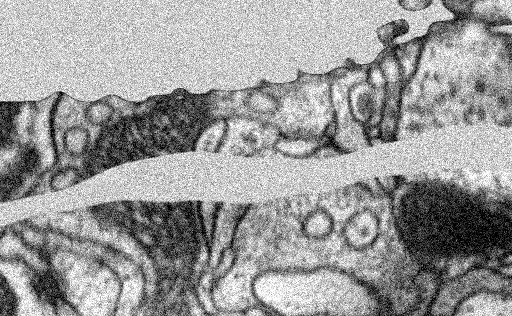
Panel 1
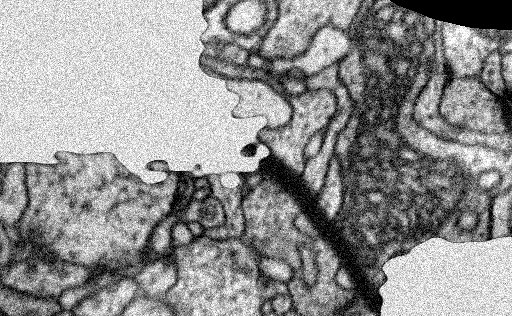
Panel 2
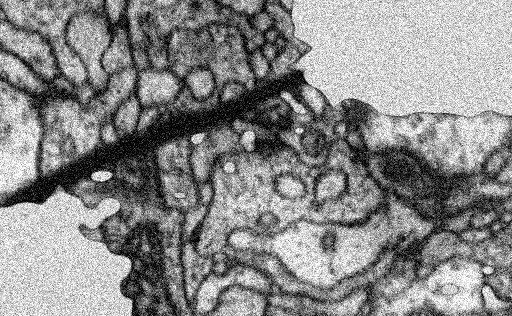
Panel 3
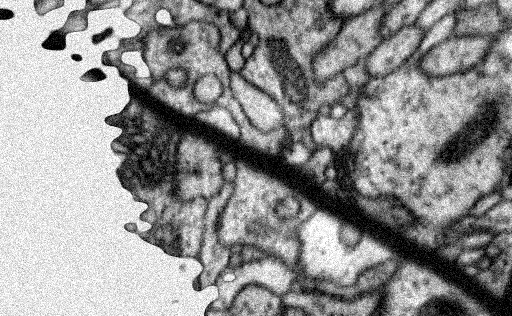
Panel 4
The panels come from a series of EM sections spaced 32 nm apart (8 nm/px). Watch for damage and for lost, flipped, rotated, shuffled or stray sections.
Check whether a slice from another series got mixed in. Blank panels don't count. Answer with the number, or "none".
none

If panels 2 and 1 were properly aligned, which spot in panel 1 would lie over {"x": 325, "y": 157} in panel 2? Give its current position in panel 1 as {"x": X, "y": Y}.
{"x": 217, "y": 245}

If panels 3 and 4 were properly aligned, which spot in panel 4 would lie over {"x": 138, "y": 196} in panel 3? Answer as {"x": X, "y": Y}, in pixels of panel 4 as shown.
{"x": 161, "y": 188}

